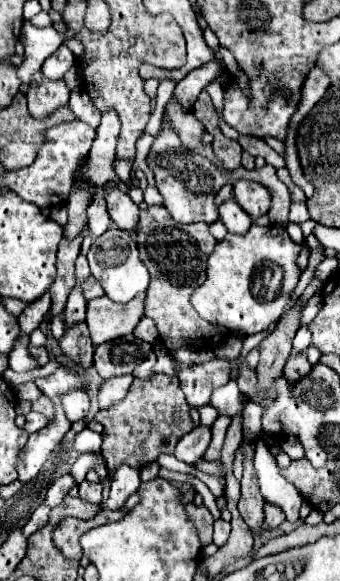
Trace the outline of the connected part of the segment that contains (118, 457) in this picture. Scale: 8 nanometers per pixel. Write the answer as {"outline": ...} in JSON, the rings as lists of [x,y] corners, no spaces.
{"outline":[[[155,374],[149,380],[135,378],[127,396],[95,414],[95,420],[103,424],[103,458],[109,470],[121,464],[143,468],[157,460],[159,454],[171,454],[181,436],[191,432],[189,408],[179,388],[179,380],[167,374]]]}

